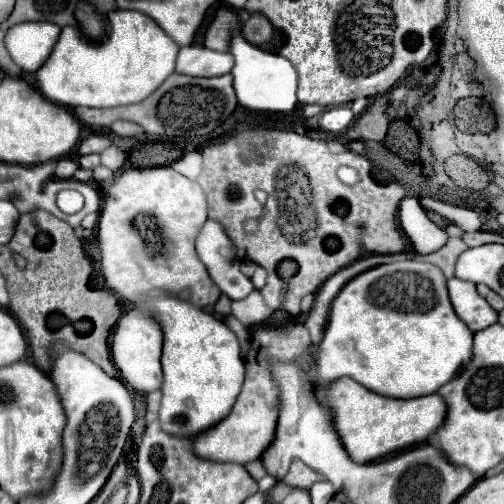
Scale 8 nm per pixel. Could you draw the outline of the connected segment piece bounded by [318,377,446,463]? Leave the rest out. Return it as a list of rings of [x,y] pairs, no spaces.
[[[350,377],[334,381],[326,391],[318,391],[318,399],[328,403],[328,407],[334,411],[334,423],[344,449],[356,463],[370,463],[388,457],[390,453],[426,443],[446,419],[446,403],[438,393],[414,399],[392,399],[372,393]]]

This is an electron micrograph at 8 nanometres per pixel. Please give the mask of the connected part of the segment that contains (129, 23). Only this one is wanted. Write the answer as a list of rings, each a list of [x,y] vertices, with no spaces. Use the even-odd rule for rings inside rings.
[[[110,11],[110,35],[102,43],[84,43],[82,37],[74,27],[64,27],[62,35],[48,57],[48,63],[36,71],[36,85],[42,91],[46,99],[52,99],[52,103],[60,103],[66,107],[120,107],[120,105],[132,105],[140,103],[152,91],[156,91],[174,71],[176,71],[176,57],[180,51],[180,45],[166,35],[166,31],[148,15],[140,11]]]

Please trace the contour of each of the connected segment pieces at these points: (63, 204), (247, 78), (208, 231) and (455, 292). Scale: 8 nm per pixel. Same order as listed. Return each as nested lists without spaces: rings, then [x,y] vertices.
[[[60,191],[58,193],[58,207],[64,213],[76,213],[84,205],[84,197],[78,191]]]
[[[240,33],[230,39],[230,53],[236,59],[232,69],[234,89],[238,95],[238,103],[252,111],[272,111],[272,113],[288,113],[296,107],[296,81],[298,75],[288,59],[282,55],[262,51],[260,47],[248,43]]]
[[[206,219],[196,237],[196,251],[200,261],[206,265],[212,281],[233,301],[244,299],[244,295],[254,289],[252,281],[240,271],[236,245],[228,237],[222,223]]]
[[[458,277],[448,279],[450,301],[456,315],[468,325],[472,333],[486,329],[498,321],[498,313],[486,303],[484,297],[478,295],[476,285],[472,281],[462,281]]]

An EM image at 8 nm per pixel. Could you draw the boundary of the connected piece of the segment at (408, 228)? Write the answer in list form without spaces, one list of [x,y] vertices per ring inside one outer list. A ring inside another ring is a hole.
[[[414,197],[402,199],[400,209],[398,209],[398,221],[400,221],[400,227],[406,233],[408,241],[420,255],[434,253],[440,247],[444,247],[448,241],[446,229],[432,223],[428,219],[426,211],[422,209],[420,201]]]

